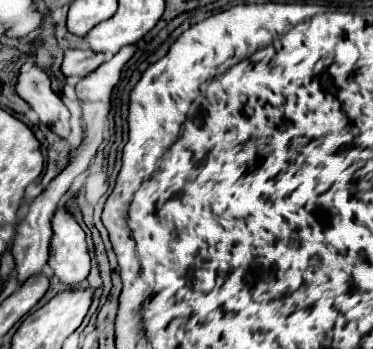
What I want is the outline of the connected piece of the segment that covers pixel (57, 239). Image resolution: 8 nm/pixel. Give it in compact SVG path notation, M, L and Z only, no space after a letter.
M58 209L52 219L52 247L48 265L64 285L78 285L90 273L90 255L86 247L86 233L64 209Z

